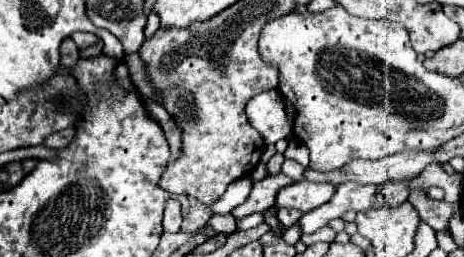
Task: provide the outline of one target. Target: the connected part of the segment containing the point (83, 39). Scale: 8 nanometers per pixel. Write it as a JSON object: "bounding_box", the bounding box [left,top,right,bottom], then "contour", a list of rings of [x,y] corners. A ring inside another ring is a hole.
{"bounding_box":[70,32,98,48],"contour":[[[74,32],[70,38],[76,42],[78,48],[86,48],[86,46],[92,46],[98,42],[98,36],[88,34],[88,32]]]}

